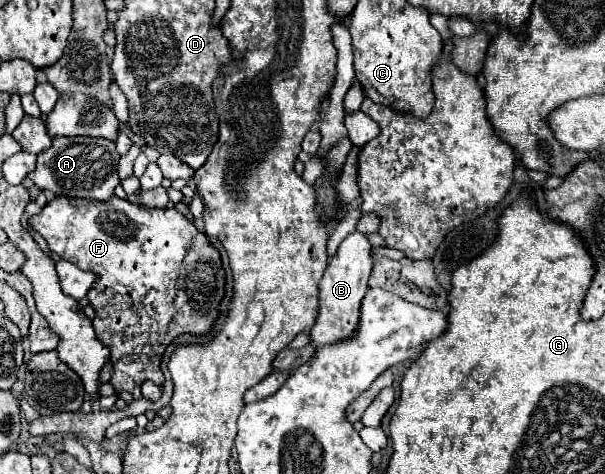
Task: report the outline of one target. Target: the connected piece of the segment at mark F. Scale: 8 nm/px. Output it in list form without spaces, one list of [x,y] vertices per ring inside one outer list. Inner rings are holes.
[[[55,197],[53,201],[49,201],[43,211],[39,215],[33,215],[29,217],[29,225],[47,241],[49,249],[53,253],[57,253],[61,259],[67,259],[71,263],[75,263],[79,269],[83,271],[93,271],[97,275],[97,281],[93,283],[91,291],[89,291],[89,303],[93,305],[93,309],[97,311],[97,319],[93,319],[93,327],[95,327],[95,335],[97,339],[111,351],[109,353],[109,363],[113,365],[113,373],[111,373],[111,379],[109,383],[113,385],[115,393],[123,393],[123,391],[129,391],[135,399],[141,397],[141,383],[145,379],[157,383],[157,385],[163,385],[163,373],[161,373],[161,357],[163,357],[163,351],[167,349],[167,345],[179,337],[181,333],[191,333],[191,335],[205,335],[207,331],[213,329],[215,325],[215,319],[219,315],[219,305],[221,305],[221,299],[225,297],[225,273],[223,273],[223,265],[221,265],[221,255],[219,251],[211,245],[207,245],[207,235],[203,231],[199,231],[185,215],[181,215],[179,211],[175,209],[145,209],[145,207],[139,207],[139,205],[133,205],[131,201],[127,199],[119,199],[119,197],[111,197],[107,201],[93,201],[93,199],[67,199],[67,197]],[[137,307],[137,319],[129,319],[129,311],[133,313],[133,309]]]

